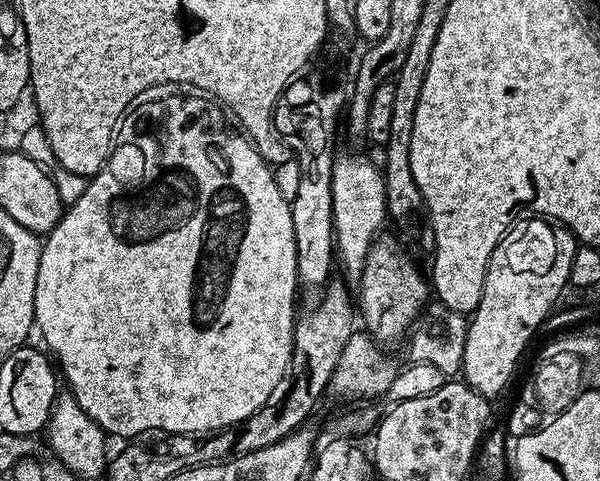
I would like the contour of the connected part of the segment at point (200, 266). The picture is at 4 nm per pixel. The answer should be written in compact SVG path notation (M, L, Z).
M195 93L187 94L191 95L159 95L156 99L148 101L147 119L151 123L156 123L156 127L145 128L143 139L137 140L136 143L123 143L120 147L118 144L112 150L107 159L107 164L96 175L90 176L82 197L76 203L70 204L64 210L63 216L59 218L59 224L47 232L42 240L39 252L37 289L35 290L35 327L37 331L43 334L43 339L47 342L48 348L46 347L46 350L57 360L57 367L62 378L63 375L67 378L67 383L71 386L68 387L70 394L75 396L76 401L85 409L85 413L89 413L89 417L93 417L93 421L97 421L97 425L103 432L111 437L120 435L123 441L131 441L136 437L146 436L143 435L146 431L168 435L210 435L213 431L224 431L227 427L238 427L249 417L253 417L253 413L257 413L257 409L261 409L261 405L265 405L265 401L269 401L269 395L273 393L273 389L277 389L277 385L287 373L287 368L291 366L293 333L295 332L297 318L295 291L297 292L299 287L299 274L297 273L297 241L293 237L293 217L291 216L290 202L281 193L281 189L277 189L272 164L263 160L261 153L257 153L257 149L242 130L236 129L234 126L231 128L227 124L228 116L225 114L224 108L210 98L200 97Z

